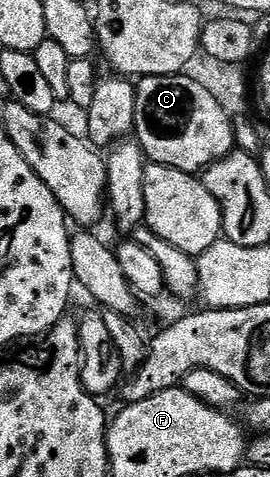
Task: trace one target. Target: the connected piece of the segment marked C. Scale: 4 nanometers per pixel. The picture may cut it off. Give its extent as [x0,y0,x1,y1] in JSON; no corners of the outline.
[133,73,234,175]

